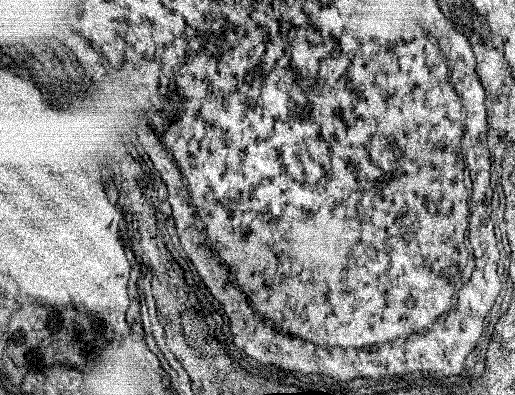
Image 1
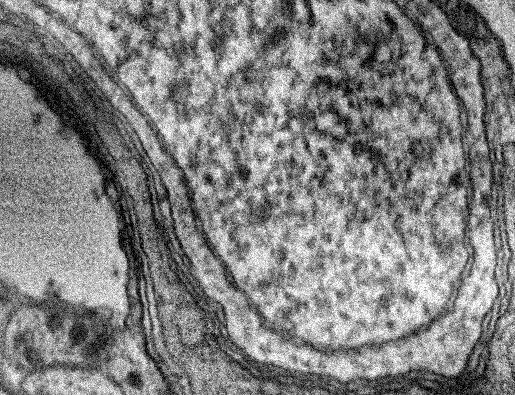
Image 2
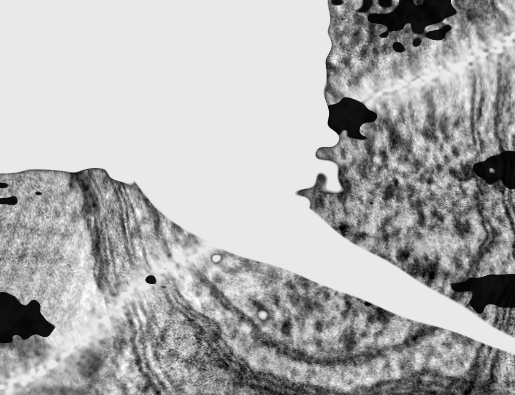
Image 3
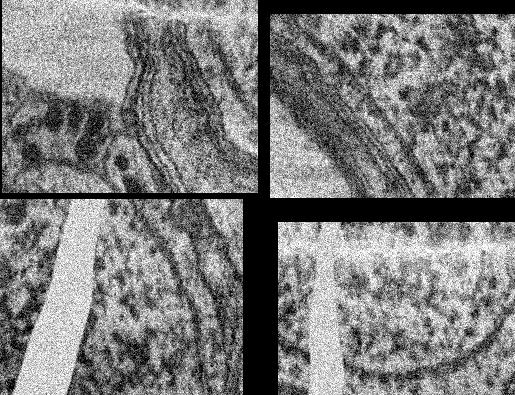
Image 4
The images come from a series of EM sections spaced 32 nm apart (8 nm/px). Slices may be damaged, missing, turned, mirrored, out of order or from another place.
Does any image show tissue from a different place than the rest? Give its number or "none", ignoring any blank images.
none

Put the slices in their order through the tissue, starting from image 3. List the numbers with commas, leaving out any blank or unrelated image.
3, 2, 1, 4

